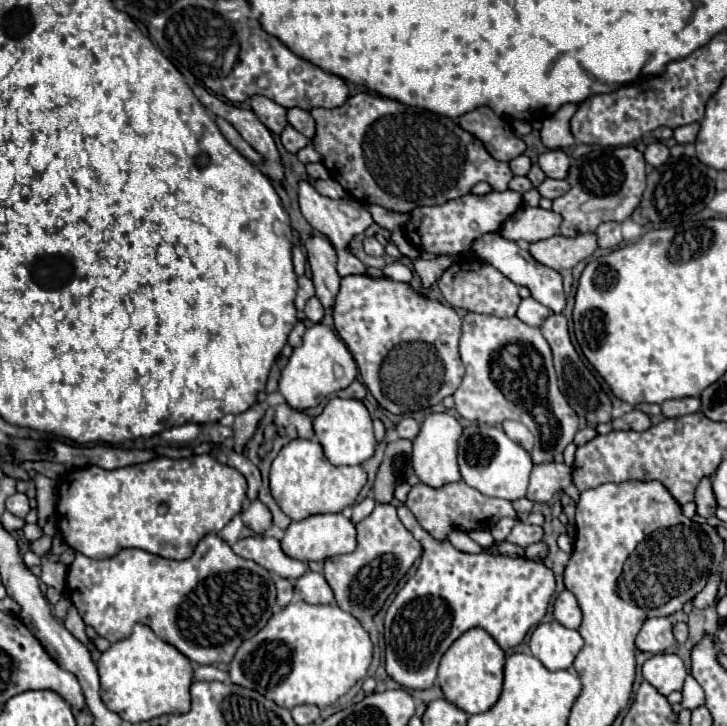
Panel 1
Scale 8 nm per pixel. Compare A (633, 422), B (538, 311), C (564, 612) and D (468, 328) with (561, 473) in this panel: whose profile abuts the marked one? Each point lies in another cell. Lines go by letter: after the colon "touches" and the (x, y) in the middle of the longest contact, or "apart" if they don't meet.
A: apart
B: apart
C: apart
D: touches (547, 462)

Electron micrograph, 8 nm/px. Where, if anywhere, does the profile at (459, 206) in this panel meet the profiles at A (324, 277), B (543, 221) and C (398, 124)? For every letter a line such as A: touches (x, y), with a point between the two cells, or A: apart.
A: apart
B: touches (509, 217)
C: touches (439, 204)

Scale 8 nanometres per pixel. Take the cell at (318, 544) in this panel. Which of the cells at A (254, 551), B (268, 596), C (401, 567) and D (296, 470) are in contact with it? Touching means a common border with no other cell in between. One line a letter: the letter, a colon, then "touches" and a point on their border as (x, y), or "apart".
A: touches (290, 556)
B: apart
C: touches (348, 552)
D: touches (317, 514)

